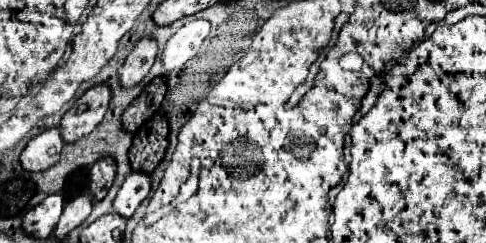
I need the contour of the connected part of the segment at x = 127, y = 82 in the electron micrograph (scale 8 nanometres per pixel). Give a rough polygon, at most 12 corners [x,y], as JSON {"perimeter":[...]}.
{"perimeter":[[153,36],[141,38],[119,68],[121,84],[139,84],[157,58]]}

